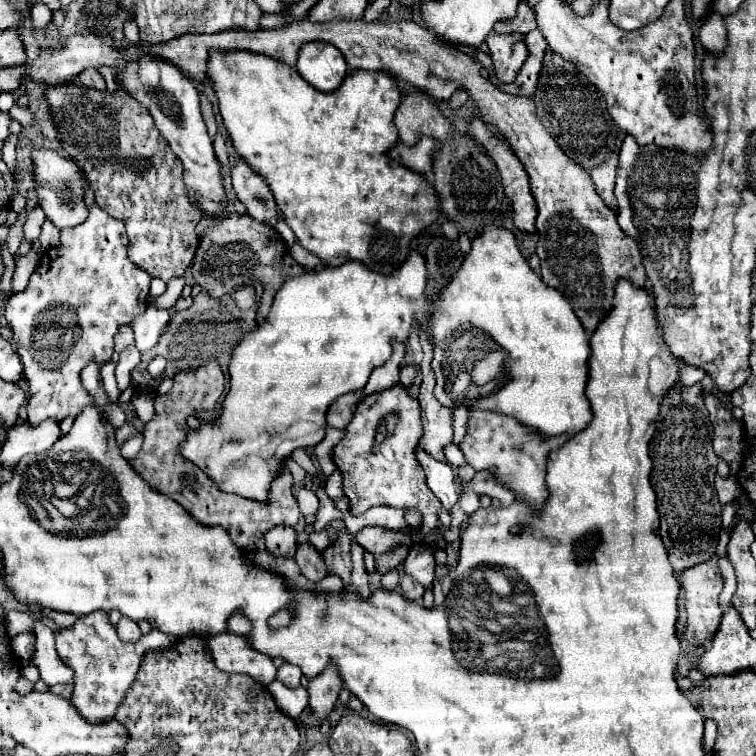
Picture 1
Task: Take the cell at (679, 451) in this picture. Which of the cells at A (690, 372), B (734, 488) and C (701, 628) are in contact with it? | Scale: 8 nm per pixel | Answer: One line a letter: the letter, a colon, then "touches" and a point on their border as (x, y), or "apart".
A: touches (687, 384)
B: touches (716, 490)
C: touches (695, 564)

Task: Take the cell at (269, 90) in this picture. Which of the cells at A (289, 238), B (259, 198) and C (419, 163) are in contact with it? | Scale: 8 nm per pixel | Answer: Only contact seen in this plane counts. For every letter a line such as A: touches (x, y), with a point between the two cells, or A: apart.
A: touches (290, 228)
B: touches (265, 181)
C: touches (403, 164)

